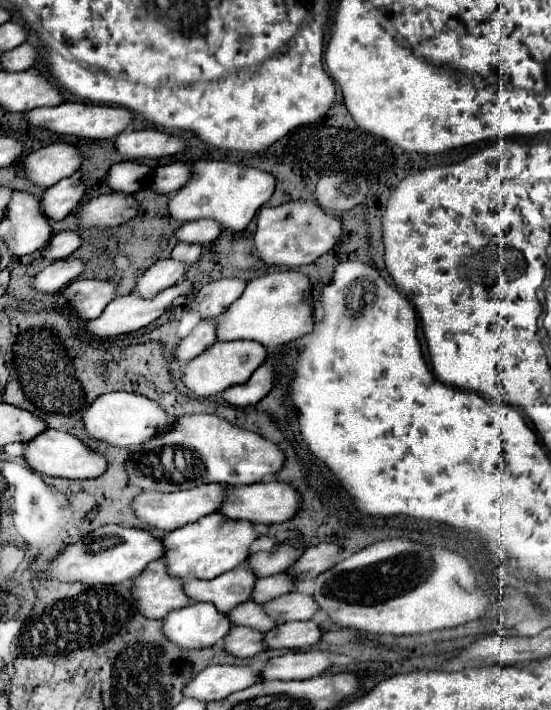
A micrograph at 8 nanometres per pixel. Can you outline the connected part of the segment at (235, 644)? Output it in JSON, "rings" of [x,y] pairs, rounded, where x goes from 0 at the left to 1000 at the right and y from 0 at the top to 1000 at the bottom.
{"rings":[[[421,885],[403,904],[403,915],[428,927],[457,927],[468,918],[483,915],[475,907],[475,893],[457,890],[457,885]]]}

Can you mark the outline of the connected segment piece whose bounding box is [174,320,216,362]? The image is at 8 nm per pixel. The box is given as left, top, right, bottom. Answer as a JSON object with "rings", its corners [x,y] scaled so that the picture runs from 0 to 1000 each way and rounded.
{"rings":[[[367,451],[316,493],[316,504],[323,510],[341,510],[367,499],[381,485],[392,482],[388,473],[388,451]]]}

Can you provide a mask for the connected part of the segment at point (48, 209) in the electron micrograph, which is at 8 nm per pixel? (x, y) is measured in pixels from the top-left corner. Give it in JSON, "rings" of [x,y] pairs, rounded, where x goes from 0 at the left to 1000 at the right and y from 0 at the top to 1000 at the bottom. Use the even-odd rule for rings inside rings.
{"rings":[[[145,242],[134,248],[123,248],[87,265],[76,276],[76,299],[91,310],[113,310],[120,307],[152,279],[156,259],[145,251]]]}

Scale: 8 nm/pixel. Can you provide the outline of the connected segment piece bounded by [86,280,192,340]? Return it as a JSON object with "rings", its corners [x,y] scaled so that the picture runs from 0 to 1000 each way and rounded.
{"rings":[[[327,394],[316,406],[301,406],[294,408],[287,417],[279,417],[279,423],[258,423],[254,417],[218,417],[218,420],[207,420],[192,434],[189,439],[171,448],[171,451],[160,451],[156,456],[156,465],[163,473],[178,476],[178,479],[189,479],[189,476],[203,476],[203,473],[218,473],[218,470],[232,470],[232,468],[247,468],[261,459],[269,459],[272,454],[279,454],[287,445],[294,445],[301,437],[312,437],[327,428],[338,425],[338,417],[348,411],[348,400],[341,394]]]}

